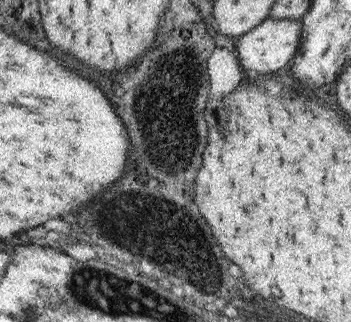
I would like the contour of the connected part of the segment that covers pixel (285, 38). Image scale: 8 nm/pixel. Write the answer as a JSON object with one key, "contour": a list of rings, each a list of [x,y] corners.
{"contour":[[[268,16],[263,22],[256,24],[251,30],[237,38],[235,52],[246,77],[256,74],[272,74],[279,72],[282,66],[287,66],[298,51],[301,31],[300,19],[272,19]]]}

